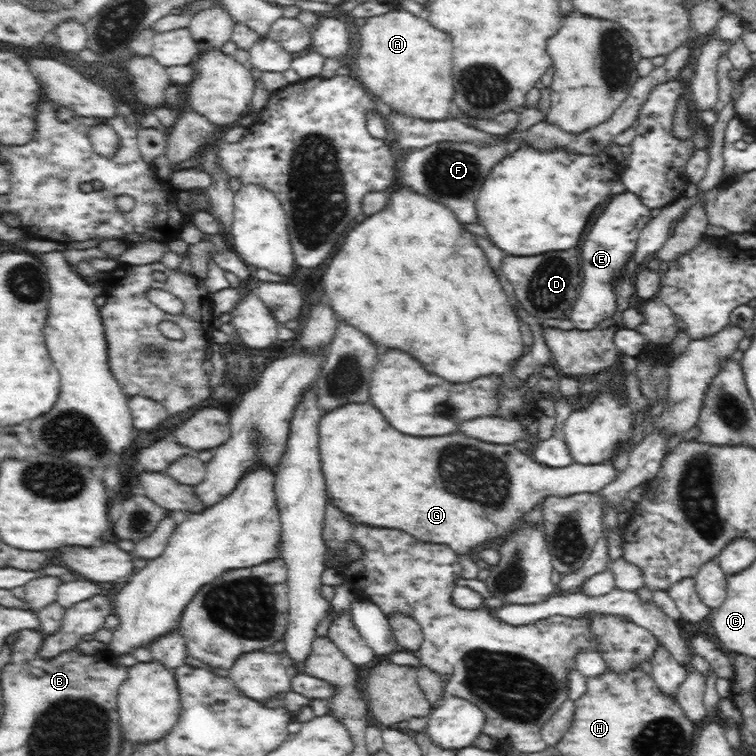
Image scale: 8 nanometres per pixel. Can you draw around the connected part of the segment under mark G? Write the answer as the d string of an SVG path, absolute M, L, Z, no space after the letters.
M368 401L367 403L344 403L343 406L331 408L330 411L324 412L319 421L319 429L317 430L319 435L319 450L321 459L321 471L324 475L326 492L330 503L342 512L350 514L354 518L356 523L364 523L365 526L370 527L384 527L384 528L400 528L408 534L412 534L415 539L429 542L429 543L442 543L447 544L452 550L456 552L468 552L472 548L476 548L478 544L484 544L492 538L498 538L498 536L504 536L506 532L510 532L514 526L514 522L524 516L524 512L528 512L534 504L538 502L542 496L546 494L558 494L561 499L564 496L572 496L580 493L594 493L596 490L602 490L602 486L606 487L610 482L616 478L616 472L614 471L611 462L607 462L603 467L598 470L598 465L584 465L573 463L565 467L549 467L546 465L538 466L538 463L534 461L530 455L526 452L522 454L522 451L516 450L516 448L509 444L494 444L479 440L478 438L471 438L463 432L452 432L451 434L444 436L430 436L430 437L418 437L404 435L402 432L396 431L396 428L389 424L389 421L381 414L380 410L377 410L374 403Z

